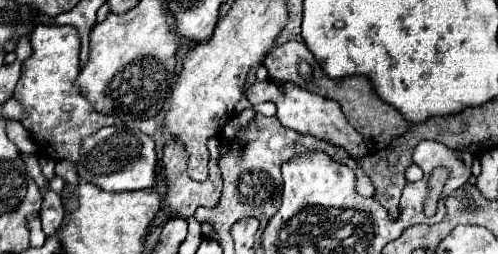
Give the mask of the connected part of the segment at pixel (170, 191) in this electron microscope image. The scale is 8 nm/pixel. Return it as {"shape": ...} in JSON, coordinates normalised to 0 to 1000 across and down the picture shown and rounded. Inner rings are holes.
{"shape":[[[428,539],[428,555],[420,563],[420,594],[424,594],[424,626],[420,626],[420,697],[416,713],[408,720],[396,720],[388,713],[376,673],[371,673],[371,650],[376,650],[376,602],[367,587],[367,571],[351,547],[339,547],[331,587],[327,587],[327,626],[323,626],[323,689],[331,705],[331,783],[327,783],[327,823],[323,839],[303,870],[299,902],[295,902],[295,933],[315,902],[315,894],[327,894],[339,862],[347,862],[351,846],[367,854],[367,862],[380,862],[392,823],[404,807],[404,815],[436,815],[440,807],[440,776],[444,776],[444,744],[448,744],[448,705],[444,705],[444,681],[440,681],[440,657],[436,657],[436,634],[444,618],[440,602],[440,547]]]}

